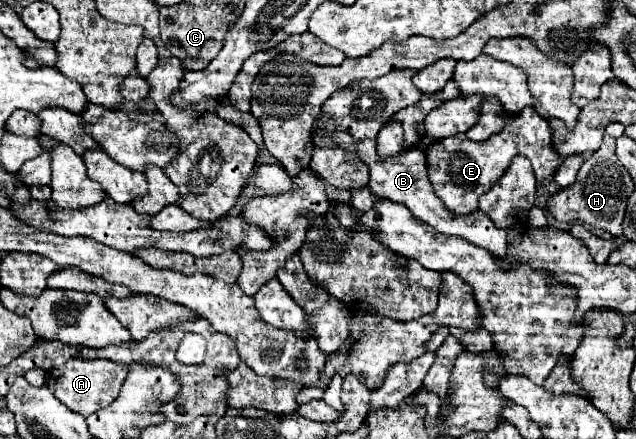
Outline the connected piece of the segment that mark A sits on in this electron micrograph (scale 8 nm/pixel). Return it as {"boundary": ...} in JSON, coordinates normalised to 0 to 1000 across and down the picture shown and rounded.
{"boundary":[[[112,815],[105,829],[90,834],[83,843],[74,847],[71,856],[71,879],[86,897],[90,911],[96,911],[108,934],[127,943],[127,948],[140,948],[165,925],[171,925],[184,897],[187,884],[193,875],[200,856],[197,838],[181,834],[171,820],[143,820],[143,825],[131,825],[127,815]]]}

